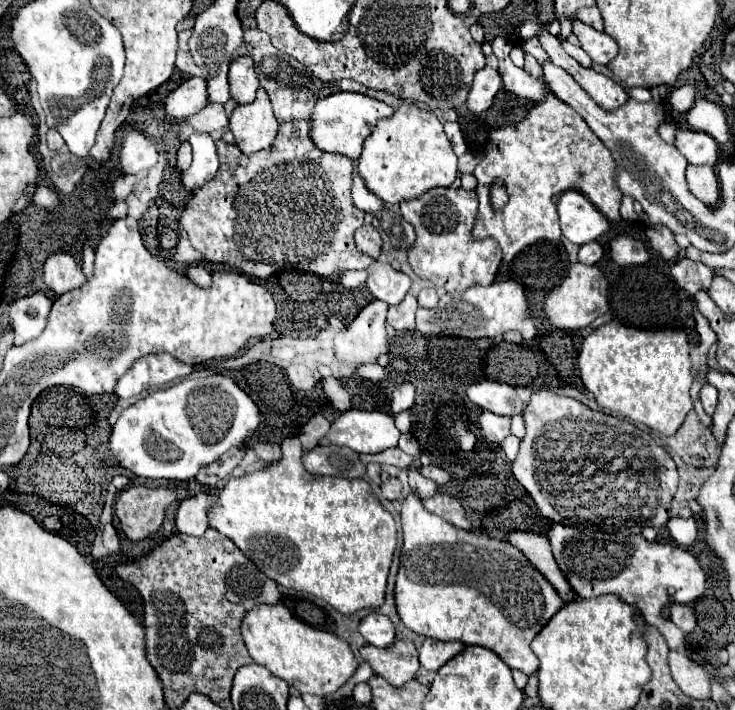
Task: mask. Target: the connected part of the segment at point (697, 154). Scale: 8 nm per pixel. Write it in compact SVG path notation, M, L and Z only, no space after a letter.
M680 129L676 135L676 147L692 165L710 165L718 163L718 143L700 131Z

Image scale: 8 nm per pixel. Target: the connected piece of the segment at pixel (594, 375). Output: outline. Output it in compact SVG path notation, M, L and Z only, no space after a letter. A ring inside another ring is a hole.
M612 319L584 339L578 369L584 387L602 409L664 435L674 435L692 409L688 351L690 343L683 329L644 331Z

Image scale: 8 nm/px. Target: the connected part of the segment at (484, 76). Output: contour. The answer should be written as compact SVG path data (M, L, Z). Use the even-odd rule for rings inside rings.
M486 65L484 69L474 73L474 83L472 83L472 89L468 93L466 107L476 115L484 113L486 109L490 109L500 87L502 87L502 81L500 81L498 71Z

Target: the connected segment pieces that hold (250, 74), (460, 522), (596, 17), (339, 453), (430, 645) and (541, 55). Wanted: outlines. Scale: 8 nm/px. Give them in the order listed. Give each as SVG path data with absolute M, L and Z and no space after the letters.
M244 55L244 57L238 57L232 61L228 83L230 83L230 97L238 105L254 101L254 95L258 91L258 77L254 71L252 57Z
M436 493L436 495L432 495L432 497L428 497L428 499L424 501L424 507L426 507L430 513L442 517L444 521L448 521L448 523L452 523L452 525L462 527L462 529L466 529L466 531L472 531L472 523L466 521L466 517L462 515L462 505L460 505L460 501L454 499L452 495Z
M586 7L586 9L580 9L576 13L576 19L584 21L586 25L592 25L596 31L602 31L602 15L598 11L598 7Z
M338 445L314 447L302 455L302 465L312 475L340 475L340 477L364 477L364 465L352 449Z
M424 639L420 647L420 663L430 673L438 671L448 659L458 655L464 649L458 641L438 641L438 639Z
M532 37L532 39L526 39L524 43L522 43L522 47L530 53L530 55L534 55L536 59L538 59L538 63L544 63L544 61L548 61L548 55L546 55L546 51L540 47L540 43L538 43L538 39L536 37Z

